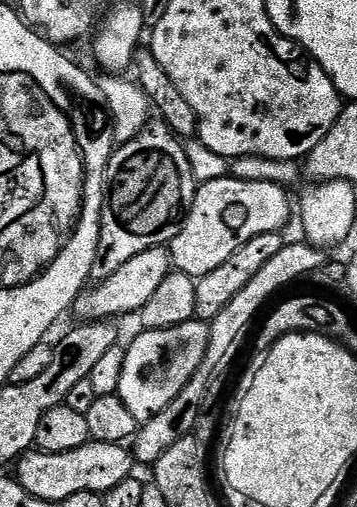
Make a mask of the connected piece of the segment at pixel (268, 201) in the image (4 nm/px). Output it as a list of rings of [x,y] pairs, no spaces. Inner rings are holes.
[[[231,175],[199,184],[194,190],[194,202],[181,231],[168,245],[173,268],[197,279],[220,267],[220,263],[224,263],[232,251],[240,251],[248,239],[256,239],[256,235],[265,233],[282,233],[290,221],[290,197],[286,193],[289,192],[276,182],[248,182]]]

